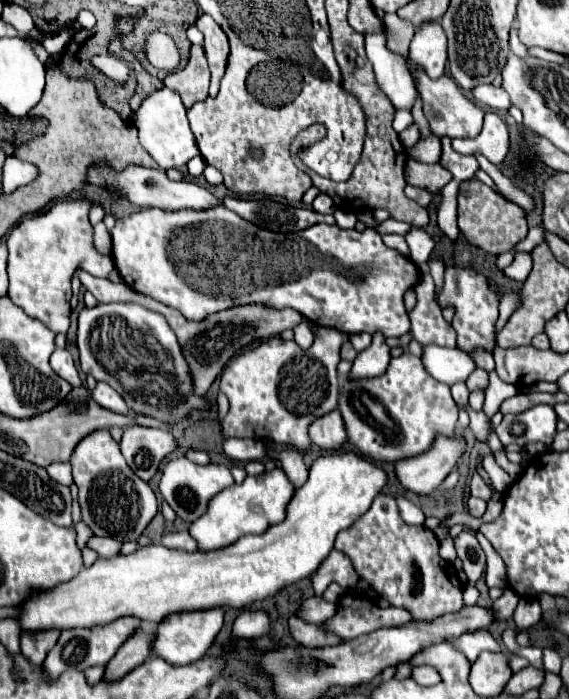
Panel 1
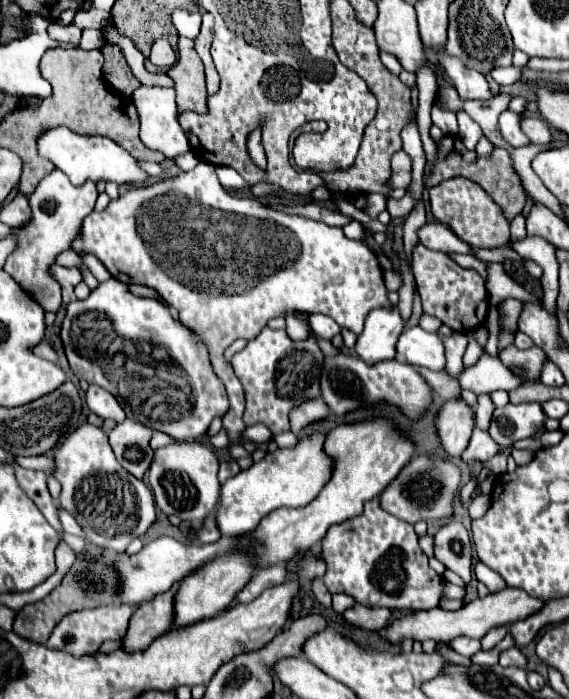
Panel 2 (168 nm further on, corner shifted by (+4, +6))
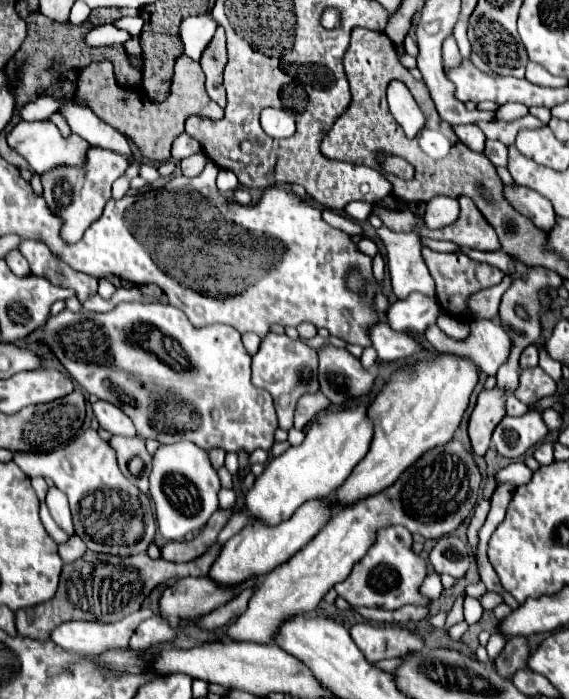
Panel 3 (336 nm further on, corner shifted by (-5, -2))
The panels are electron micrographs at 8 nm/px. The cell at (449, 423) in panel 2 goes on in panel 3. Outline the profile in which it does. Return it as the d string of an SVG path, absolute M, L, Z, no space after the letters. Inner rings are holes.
M498 388L482 390L478 394L476 406L468 420L468 436L472 444L474 456L484 456L490 446L490 436L496 428L496 424L504 418L504 400L506 394Z

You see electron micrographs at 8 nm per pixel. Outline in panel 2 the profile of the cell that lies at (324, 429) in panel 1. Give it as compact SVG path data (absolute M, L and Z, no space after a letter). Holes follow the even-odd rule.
M311 398L309 402L301 402L301 406L295 406L289 412L289 422L291 422L291 432L301 434L301 430L317 420L323 420L329 416L329 408L325 406L323 398Z

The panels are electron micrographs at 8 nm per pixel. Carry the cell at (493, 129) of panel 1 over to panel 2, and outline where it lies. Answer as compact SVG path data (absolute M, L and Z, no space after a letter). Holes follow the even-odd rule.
M511 110L503 112L499 116L501 134L511 146L529 146L531 144L531 140L521 130L521 120L523 120L523 114L517 114L517 112L511 112Z

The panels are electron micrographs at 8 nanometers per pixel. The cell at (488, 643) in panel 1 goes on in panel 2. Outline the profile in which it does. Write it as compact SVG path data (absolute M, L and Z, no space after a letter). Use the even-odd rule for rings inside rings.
M509 648L509 650L501 652L499 664L501 666L521 666L523 670L527 670L527 658L521 654L519 648Z

